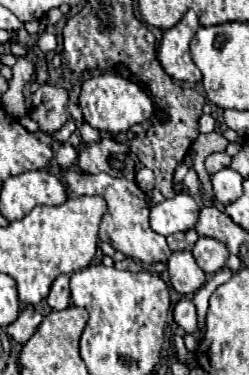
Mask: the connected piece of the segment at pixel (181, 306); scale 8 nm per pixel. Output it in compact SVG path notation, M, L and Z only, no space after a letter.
M182 299L176 303L174 307L174 321L186 331L186 333L194 333L198 329L198 319L196 319L196 307L192 301Z

